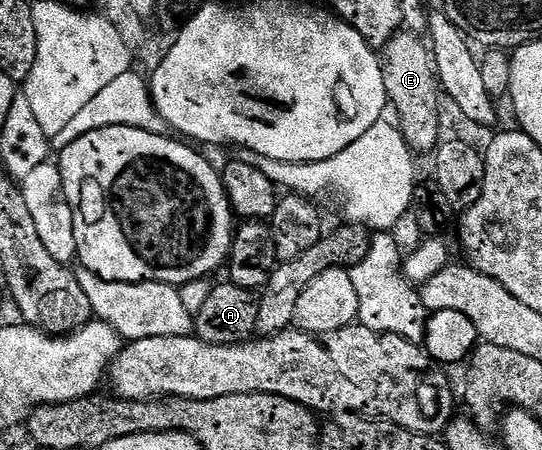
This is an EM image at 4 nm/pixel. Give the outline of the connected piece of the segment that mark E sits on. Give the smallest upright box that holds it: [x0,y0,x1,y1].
[382,29,440,153]

